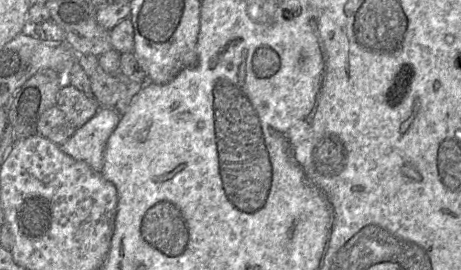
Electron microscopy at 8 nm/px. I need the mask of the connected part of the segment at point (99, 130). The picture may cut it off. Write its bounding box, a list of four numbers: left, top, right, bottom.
[61,107,120,172]

